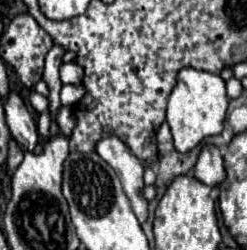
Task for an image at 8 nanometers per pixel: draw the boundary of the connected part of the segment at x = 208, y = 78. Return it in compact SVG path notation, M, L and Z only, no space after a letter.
M182 68L178 74L178 82L168 98L168 110L166 110L166 122L172 128L174 148L186 154L192 148L196 148L204 138L220 134L226 110L228 110L226 84L218 74L194 68Z

